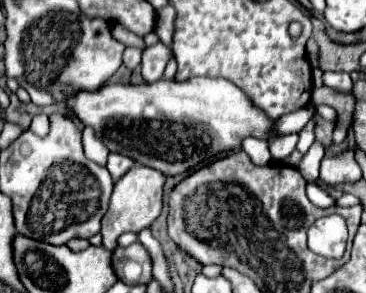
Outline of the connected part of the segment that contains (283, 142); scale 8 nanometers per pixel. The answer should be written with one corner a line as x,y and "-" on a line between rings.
298,133
283,135
269,142
269,150
275,161
283,161
296,148

